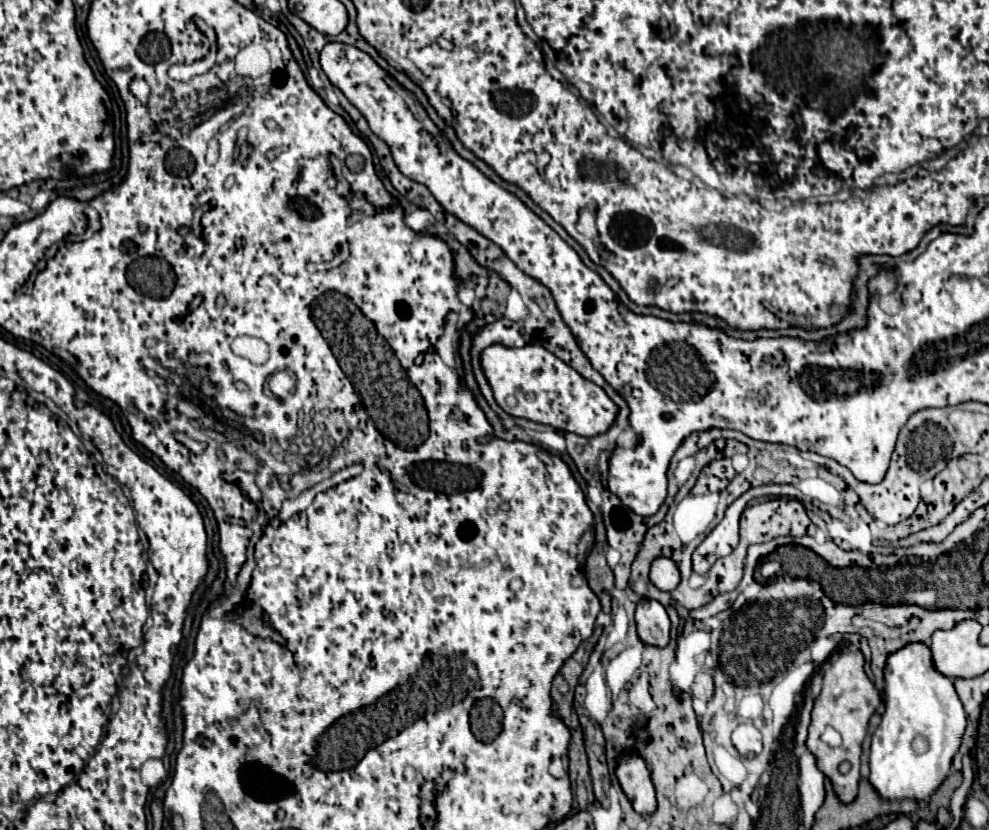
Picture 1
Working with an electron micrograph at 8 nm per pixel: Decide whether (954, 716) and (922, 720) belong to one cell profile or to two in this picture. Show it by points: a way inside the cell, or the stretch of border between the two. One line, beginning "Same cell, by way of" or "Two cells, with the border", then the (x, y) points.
Same cell, by way of (939, 716)

